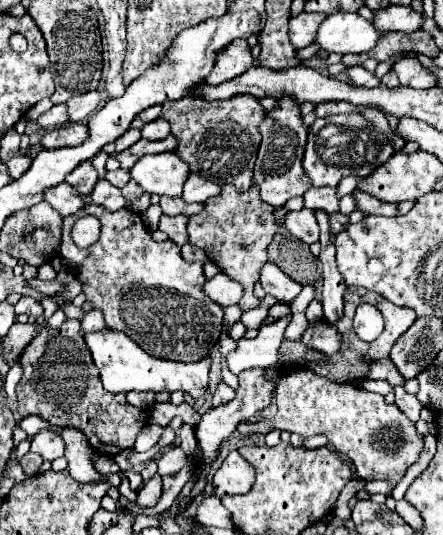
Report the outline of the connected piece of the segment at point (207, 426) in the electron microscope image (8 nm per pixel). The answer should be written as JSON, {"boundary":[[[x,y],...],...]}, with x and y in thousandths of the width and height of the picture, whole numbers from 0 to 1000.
{"boundary":[[[564,688],[551,692],[542,695],[537,707],[542,707],[542,721],[537,721],[537,729],[533,729],[533,744],[528,744],[524,751],[515,751],[515,755],[501,755],[501,759],[492,759],[492,763],[483,763],[483,766],[460,770],[460,774],[456,774],[456,785],[451,785],[451,789],[442,793],[442,800],[438,800],[438,811],[442,811],[442,822],[447,822],[447,837],[451,837],[451,845],[456,845],[456,856],[438,864],[438,875],[447,879],[447,893],[442,893],[442,901],[438,901],[438,912],[433,912],[433,920],[429,920],[429,927],[415,931],[415,935],[402,942],[402,961],[415,957],[415,950],[429,942],[429,935],[433,935],[438,927],[447,927],[451,920],[460,920],[460,912],[465,912],[465,886],[470,886],[479,864],[483,864],[488,852],[492,852],[492,841],[497,841],[501,822],[506,822],[510,815],[519,815],[546,785],[555,785],[555,781],[564,781],[564,778],[578,778],[591,763],[600,763],[600,759],[609,755],[609,748],[619,742],[623,716],[603,705],[596,688]]]}

